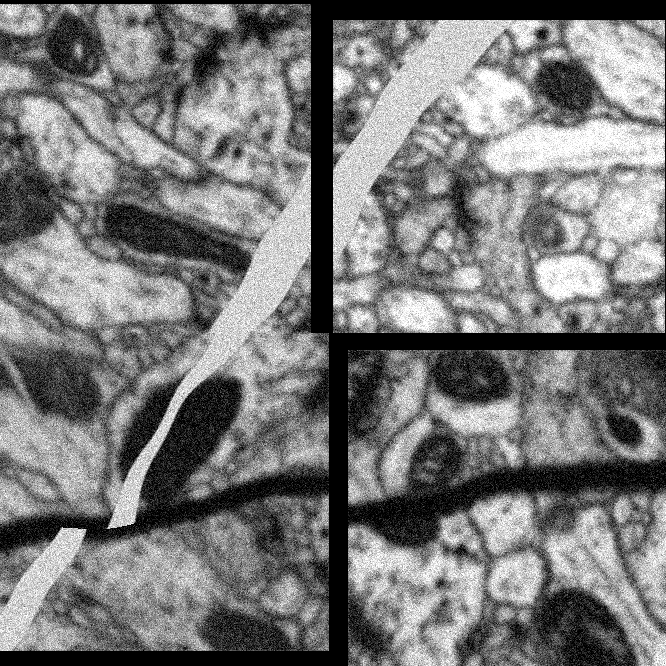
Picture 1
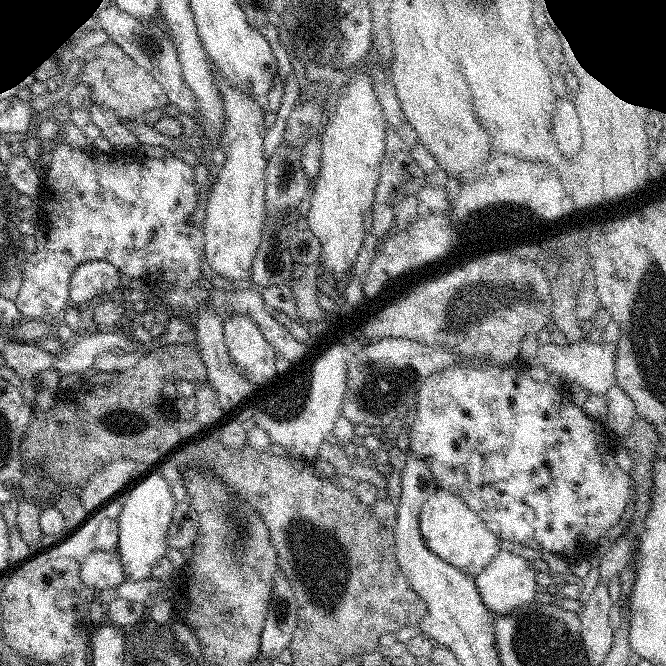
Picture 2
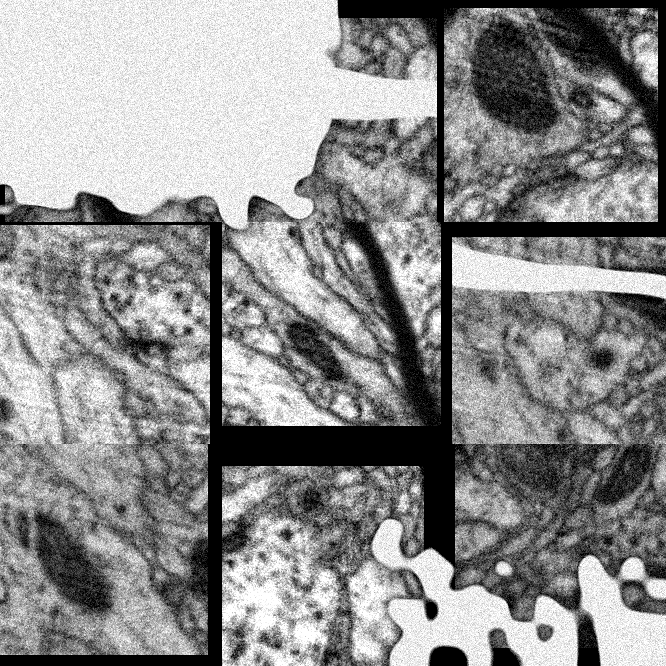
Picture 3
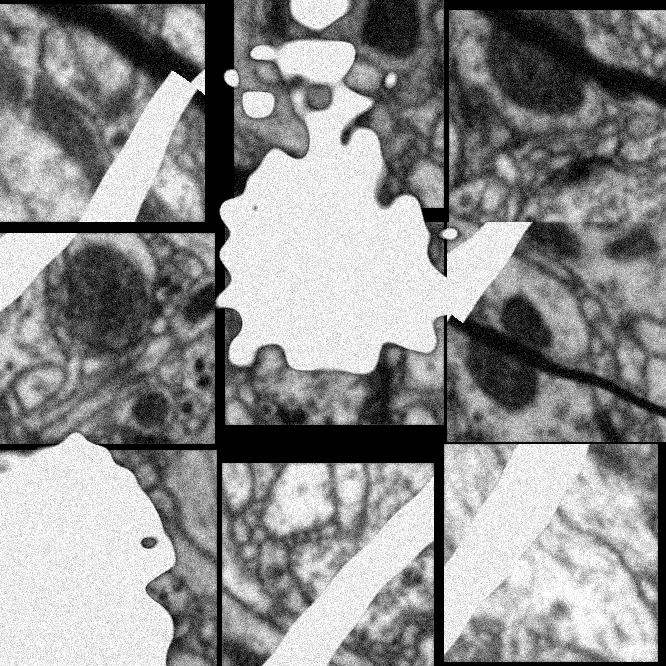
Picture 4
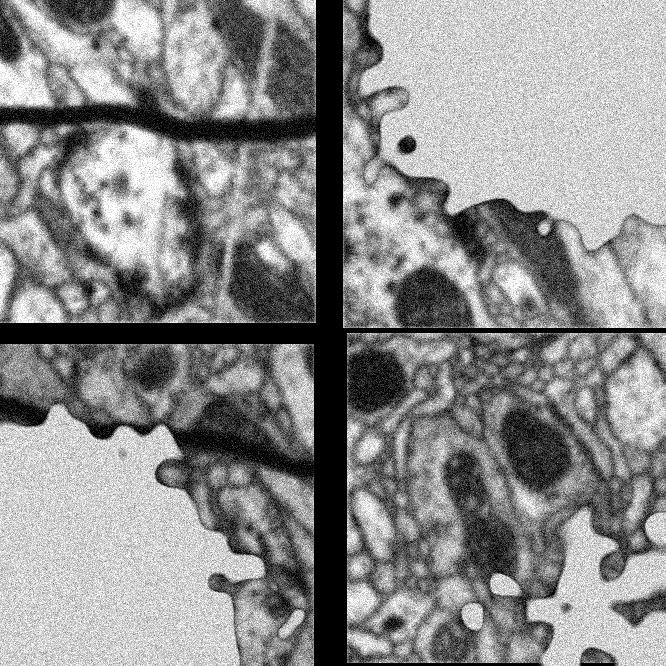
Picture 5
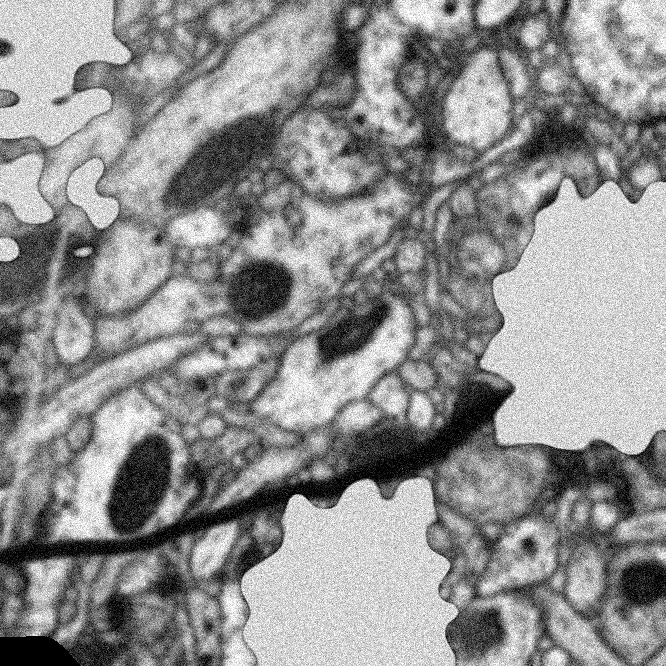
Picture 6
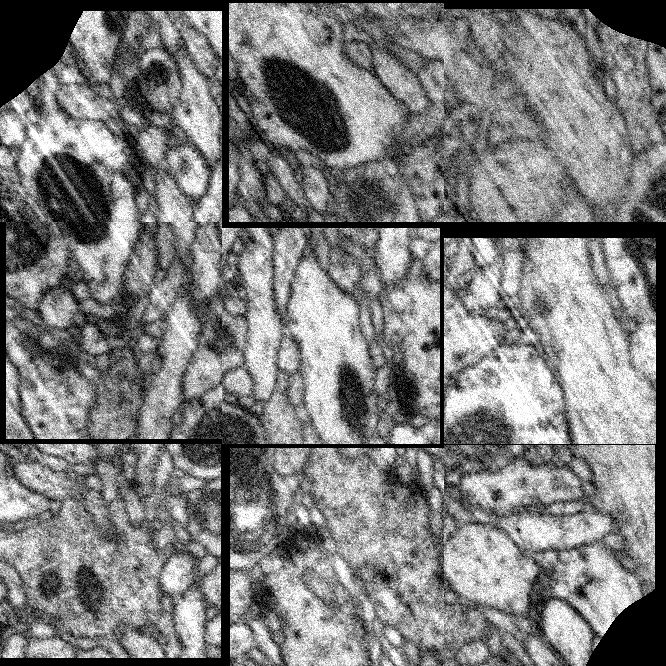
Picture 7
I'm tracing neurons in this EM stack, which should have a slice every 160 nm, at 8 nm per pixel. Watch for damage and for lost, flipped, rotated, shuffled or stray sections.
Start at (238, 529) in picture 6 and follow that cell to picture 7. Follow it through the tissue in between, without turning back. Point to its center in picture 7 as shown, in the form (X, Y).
(187, 168)

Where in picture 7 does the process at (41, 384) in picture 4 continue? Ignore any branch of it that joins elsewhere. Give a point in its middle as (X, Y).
(57, 308)

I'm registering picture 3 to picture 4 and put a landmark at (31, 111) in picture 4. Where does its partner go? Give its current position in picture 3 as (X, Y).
(501, 383)

